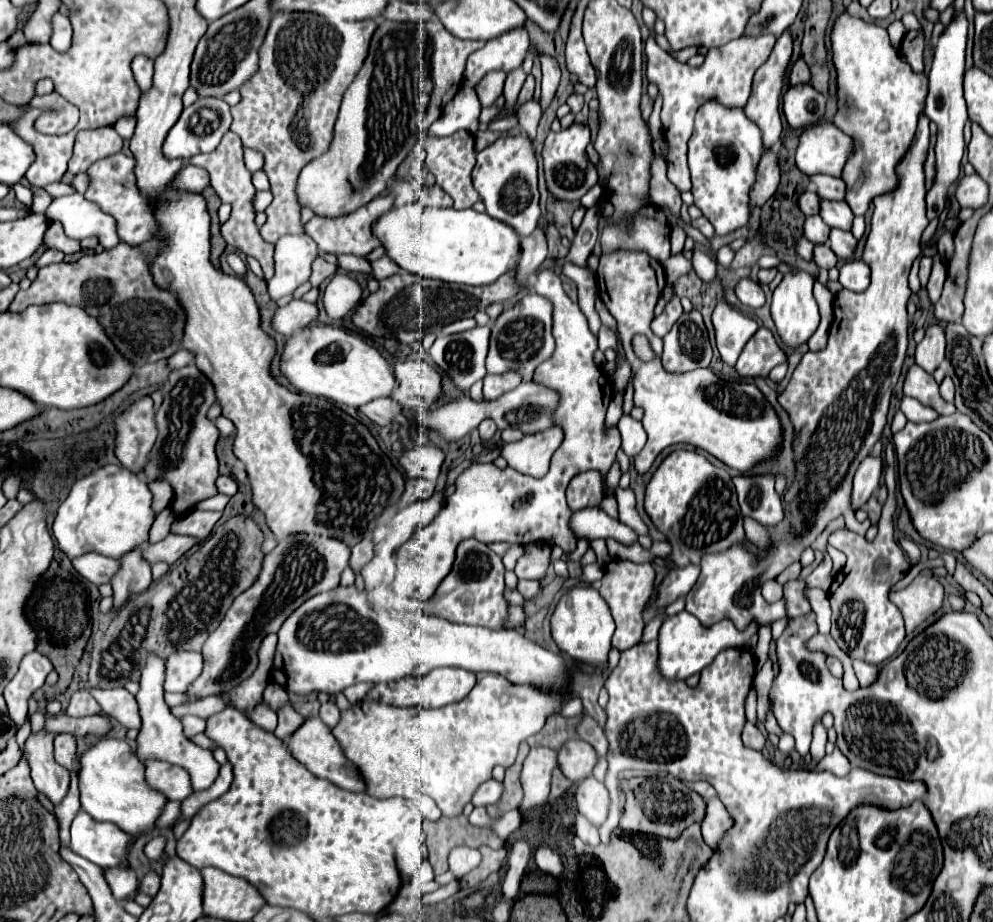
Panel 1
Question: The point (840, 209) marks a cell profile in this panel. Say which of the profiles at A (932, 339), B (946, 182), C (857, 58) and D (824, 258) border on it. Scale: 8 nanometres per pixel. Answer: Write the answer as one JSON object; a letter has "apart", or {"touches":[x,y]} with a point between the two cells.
{"A":"apart","B":"apart","C":{"touches":[849,207]},"D":"apart"}

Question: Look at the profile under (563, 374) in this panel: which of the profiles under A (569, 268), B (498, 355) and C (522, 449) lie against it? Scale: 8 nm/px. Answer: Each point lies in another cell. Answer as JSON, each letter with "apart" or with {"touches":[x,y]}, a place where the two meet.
{"A":{"touches":[585,316]},"B":{"touches":[551,329]},"C":{"touches":[550,460]}}

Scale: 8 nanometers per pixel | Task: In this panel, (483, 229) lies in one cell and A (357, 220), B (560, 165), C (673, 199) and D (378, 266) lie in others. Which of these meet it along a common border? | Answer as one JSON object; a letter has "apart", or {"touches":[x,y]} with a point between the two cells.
{"A":{"touches":[375,223]},"B":"apart","C":"apart","D":{"touches":[394,261]}}

